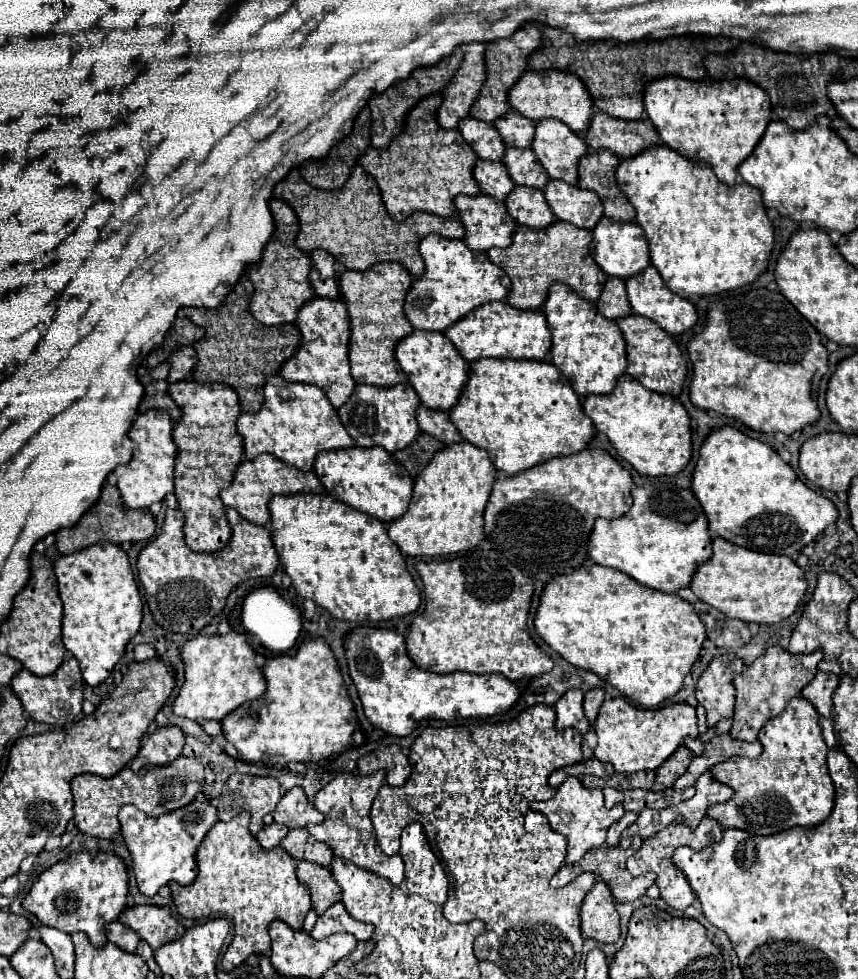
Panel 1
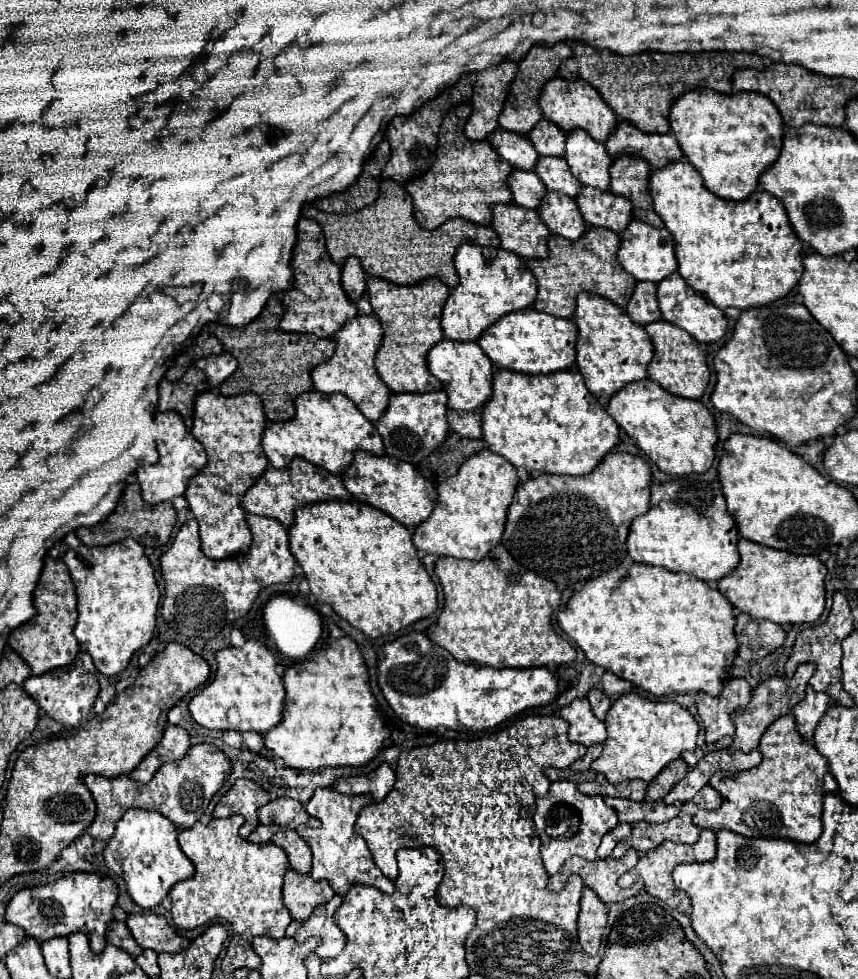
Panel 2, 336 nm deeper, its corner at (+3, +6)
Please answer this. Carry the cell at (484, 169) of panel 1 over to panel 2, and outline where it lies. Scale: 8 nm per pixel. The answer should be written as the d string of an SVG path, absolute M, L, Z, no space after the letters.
M514 169L512 175L508 177L508 187L514 195L514 201L528 209L538 209L540 199L544 199L544 195L548 193L544 183L540 183L540 177L534 171Z

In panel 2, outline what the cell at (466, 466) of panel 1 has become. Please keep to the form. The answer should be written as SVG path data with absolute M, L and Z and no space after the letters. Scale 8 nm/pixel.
M480 451L464 461L458 473L438 485L438 503L430 519L414 531L414 545L438 557L458 557L480 561L490 549L498 545L504 533L506 513L518 487L516 467L508 459Z

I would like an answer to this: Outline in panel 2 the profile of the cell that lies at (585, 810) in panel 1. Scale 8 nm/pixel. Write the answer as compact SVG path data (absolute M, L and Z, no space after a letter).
M554 781L544 797L536 797L536 831L542 839L542 861L548 875L558 873L566 859L578 855L586 861L596 859L600 839L618 825L618 815L604 803L600 795L588 797L576 789L572 781Z

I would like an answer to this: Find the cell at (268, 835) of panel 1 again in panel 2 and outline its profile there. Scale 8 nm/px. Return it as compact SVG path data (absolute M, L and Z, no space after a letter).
M258 825L258 827L248 835L248 841L252 841L252 843L268 843L274 833L276 833L276 827L274 827L274 825Z

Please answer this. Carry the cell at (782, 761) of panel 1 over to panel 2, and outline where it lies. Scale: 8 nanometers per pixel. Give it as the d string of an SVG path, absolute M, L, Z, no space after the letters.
M792 715L780 717L760 739L762 763L754 769L726 775L712 775L710 785L722 795L722 807L706 813L696 813L692 823L698 829L720 831L728 829L744 837L762 839L792 839L798 843L814 843L822 833L822 777L826 761L816 753L816 747L804 743L796 731Z

